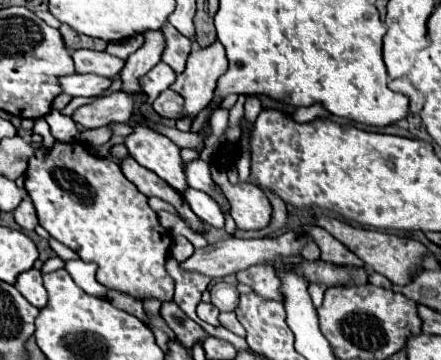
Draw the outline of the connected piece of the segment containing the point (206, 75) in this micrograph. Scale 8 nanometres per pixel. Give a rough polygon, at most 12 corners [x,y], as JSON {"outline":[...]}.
{"outline":[[219,41],[189,53],[171,85],[183,115],[211,103],[229,63]]}

